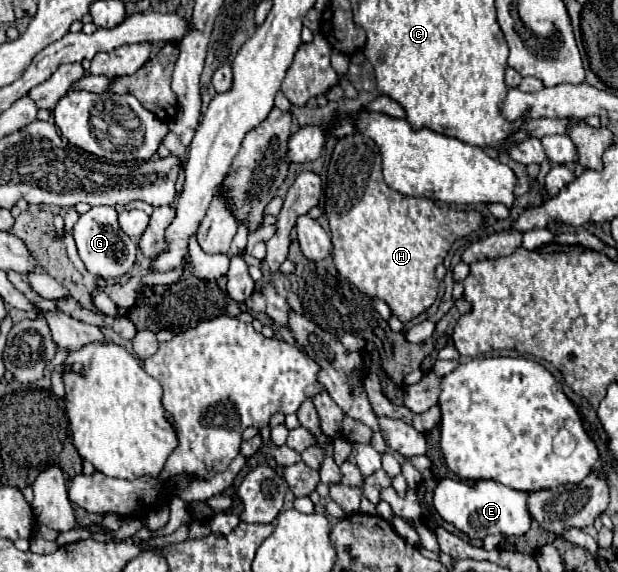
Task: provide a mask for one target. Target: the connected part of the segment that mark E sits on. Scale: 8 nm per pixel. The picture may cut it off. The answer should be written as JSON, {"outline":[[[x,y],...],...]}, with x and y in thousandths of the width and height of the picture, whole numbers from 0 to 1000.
{"outline":[[[717,837],[704,855],[701,883],[723,914],[733,914],[759,942],[785,942],[794,932],[811,932],[817,939],[840,939],[850,935],[859,921],[856,862],[814,851],[811,844],[801,841],[759,844],[746,837]]]}

